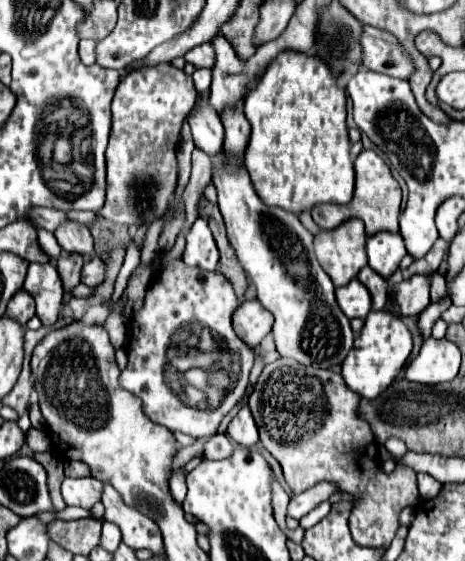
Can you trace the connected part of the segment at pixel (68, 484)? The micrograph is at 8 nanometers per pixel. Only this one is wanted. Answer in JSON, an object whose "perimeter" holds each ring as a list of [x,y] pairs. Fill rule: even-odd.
{"perimeter":[[[66,477],[62,483],[62,497],[64,497],[66,505],[92,509],[94,503],[98,503],[102,499],[102,489],[104,489],[104,485],[94,477],[86,477],[86,479],[68,479]]]}

